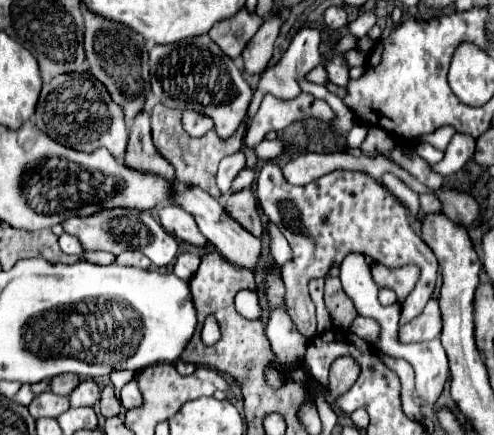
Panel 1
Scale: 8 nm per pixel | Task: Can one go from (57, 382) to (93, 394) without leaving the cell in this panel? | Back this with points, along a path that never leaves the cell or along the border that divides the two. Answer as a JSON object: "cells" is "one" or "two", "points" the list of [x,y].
{"cells":"two","points":[[69,396],[70,393],[72,393],[72,391],[74,391],[74,389],[78,387],[82,379]]}

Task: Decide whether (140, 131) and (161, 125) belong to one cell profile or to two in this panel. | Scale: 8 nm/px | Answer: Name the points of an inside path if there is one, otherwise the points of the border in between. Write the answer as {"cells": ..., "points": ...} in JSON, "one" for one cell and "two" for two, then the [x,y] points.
{"cells":"two","points":[[148,109],[151,119],[152,141],[160,155],[174,166],[176,185]]}

